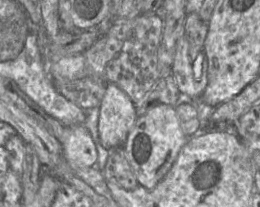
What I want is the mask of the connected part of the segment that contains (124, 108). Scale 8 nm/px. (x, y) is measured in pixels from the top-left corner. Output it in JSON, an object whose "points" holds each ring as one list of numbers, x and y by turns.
{"points":[[109,83,99,105,99,141,106,149,122,147,138,115,125,91]]}

